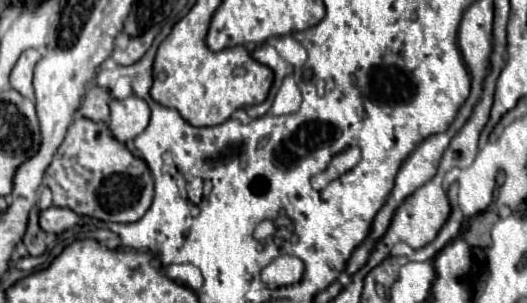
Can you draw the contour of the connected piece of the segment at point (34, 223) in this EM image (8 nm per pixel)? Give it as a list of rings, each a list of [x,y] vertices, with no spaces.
[[[32,210],[30,220],[28,220],[28,228],[26,228],[26,234],[24,234],[22,242],[24,242],[24,246],[26,246],[30,256],[40,256],[46,250],[44,232],[38,226],[38,210]]]

